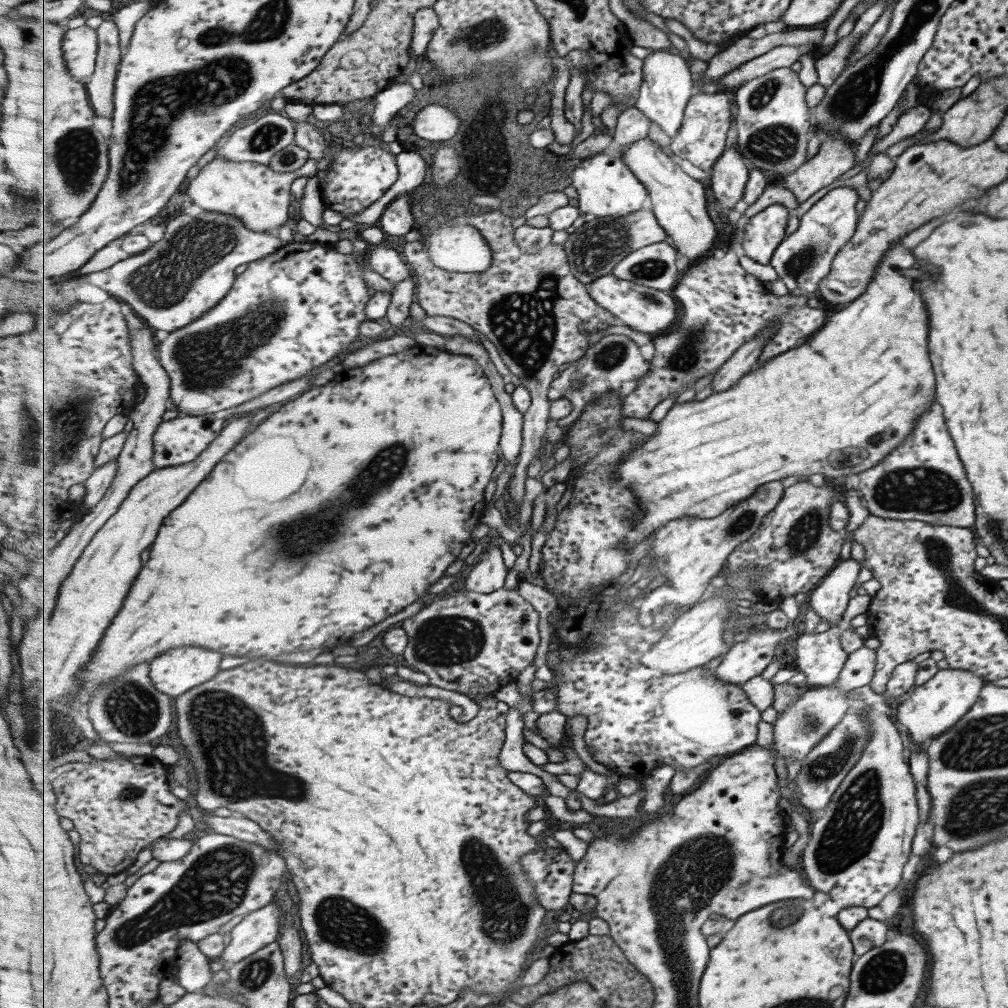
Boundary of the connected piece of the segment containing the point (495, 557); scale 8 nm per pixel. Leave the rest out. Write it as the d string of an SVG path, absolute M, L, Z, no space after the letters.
M486 542L484 551L466 578L465 588L481 593L491 593L503 589L508 571L503 562L501 546Z

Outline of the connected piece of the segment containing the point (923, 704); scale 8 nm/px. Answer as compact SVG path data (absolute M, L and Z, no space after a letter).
M938 670L927 682L916 686L903 702L894 706L892 718L907 728L909 740L921 746L949 730L976 702L985 683L984 679L967 670Z

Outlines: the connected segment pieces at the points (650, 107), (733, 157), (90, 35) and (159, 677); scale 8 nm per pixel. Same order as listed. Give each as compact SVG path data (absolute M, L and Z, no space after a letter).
M651 49L651 54L644 62L645 80L641 84L636 107L641 109L647 118L660 124L667 135L674 137L682 127L690 98L696 93L691 67L688 66L687 58L655 49Z
M731 145L713 167L711 188L719 204L728 210L743 200L751 176L743 158L737 146Z
M86 25L67 29L63 48L69 72L81 82L87 82L87 78L96 71L99 50L97 29Z
M197 646L177 647L151 661L150 676L157 689L176 698L215 678L222 670L221 662L223 662L221 652Z

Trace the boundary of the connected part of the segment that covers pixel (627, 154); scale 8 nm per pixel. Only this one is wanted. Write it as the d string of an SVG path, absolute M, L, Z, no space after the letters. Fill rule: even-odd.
M648 138L629 144L622 156L649 189L648 207L656 214L659 224L665 228L679 253L687 257L689 265L705 258L715 248L719 236L717 224L711 220L707 210L705 186L683 172L681 166L671 156L667 156L657 142Z

